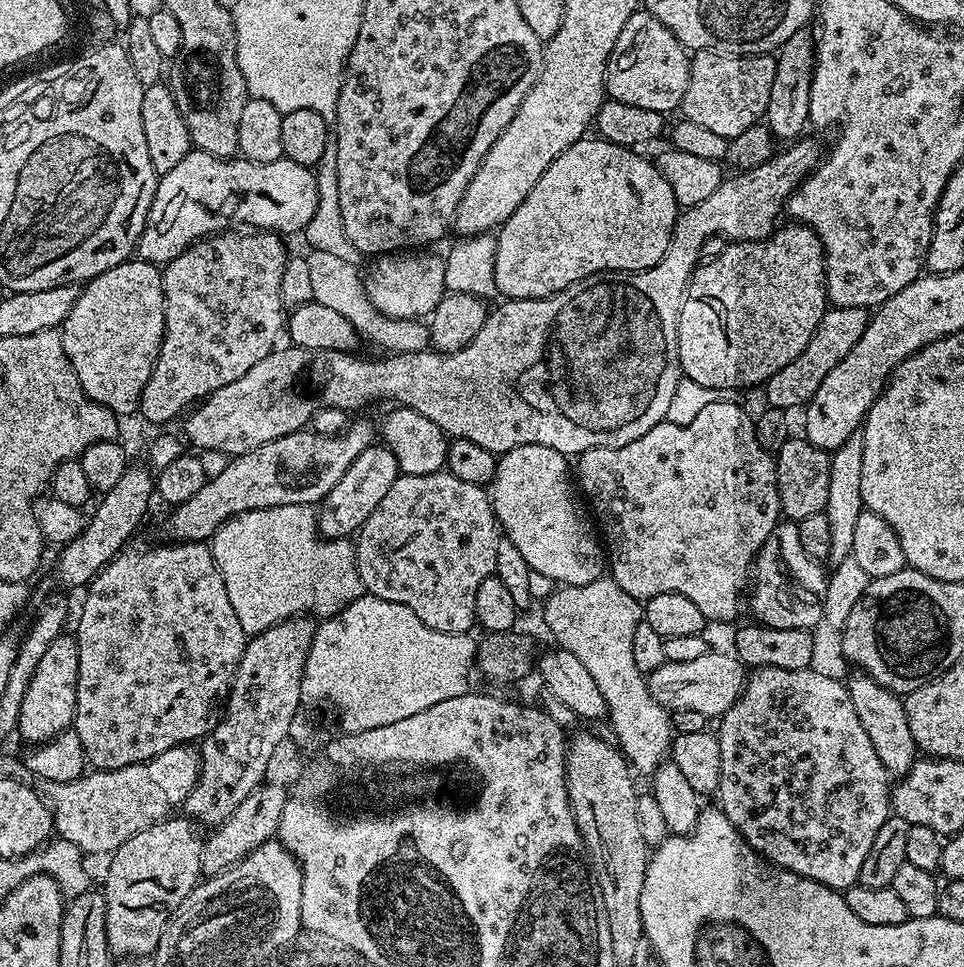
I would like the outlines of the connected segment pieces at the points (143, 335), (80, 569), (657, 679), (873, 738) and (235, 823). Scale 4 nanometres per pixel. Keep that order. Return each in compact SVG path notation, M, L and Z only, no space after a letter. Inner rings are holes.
M129 258L118 266L98 274L80 288L80 296L74 302L68 317L59 329L60 341L70 358L82 390L94 402L106 406L117 417L125 418L140 407L140 395L154 370L158 350L164 337L164 291L159 267L139 258Z
M130 466L114 482L109 492L103 493L96 513L88 516L88 525L74 542L59 549L60 557L56 560L56 584L60 588L80 588L91 584L92 579L106 567L120 552L128 547L132 536L140 528L148 507L154 501L154 476L147 467ZM145 468L145 469L144 469ZM148 472L149 473L148 473ZM132 536L132 537L131 537Z
M710 650L689 662L665 661L646 679L651 696L669 712L695 710L710 718L718 718L740 697L747 677L745 665L733 653Z
M863 674L855 675L847 677L846 683L850 698L854 702L854 710L858 713L858 722L862 722L862 730L866 730L866 735L874 745L878 758L882 758L882 766L888 771L889 777L905 776L918 758L918 749L914 734L910 734L910 722L906 722L903 699L897 693L874 682L874 678Z
M265 782L259 784L248 797L226 818L224 824L215 829L212 837L204 840L204 859L202 868L205 873L215 874L225 872L227 868L235 868L238 862L242 862L258 846L273 839L280 831L280 819L282 818L282 806L286 806L286 798L289 789L280 784Z

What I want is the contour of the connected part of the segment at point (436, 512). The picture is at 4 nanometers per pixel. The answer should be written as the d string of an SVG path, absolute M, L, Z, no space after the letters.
M446 470L434 474L418 474L417 476L402 474L394 482L394 486L390 486L390 490L386 490L386 498L382 498L382 502L378 502L374 514L370 514L370 518L366 518L366 522L355 537L356 565L363 591L367 595L377 596L386 602L398 602L402 606L414 610L414 614L418 614L418 618L422 618L422 622L426 622L426 626L430 626L430 630L438 630L442 634L468 634L473 631L471 628L474 628L476 624L474 598L478 598L478 586L482 586L482 582L487 576L495 573L497 541L498 525L492 509L492 498L484 488L474 486L474 482L462 482L462 478L454 478L454 474L450 474Z

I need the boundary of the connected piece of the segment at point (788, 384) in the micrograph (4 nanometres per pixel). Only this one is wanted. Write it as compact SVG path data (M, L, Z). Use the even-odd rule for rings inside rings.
M829 307L822 322L818 322L818 330L814 330L810 342L806 342L806 350L802 350L802 354L798 354L794 362L782 366L782 370L778 370L778 374L774 374L763 385L762 391L768 399L767 403L773 408L785 410L807 405L822 386L822 378L826 378L826 374L830 374L830 370L834 370L834 366L838 366L838 362L842 362L842 358L846 358L850 350L854 350L854 342L862 338L869 319L870 312L866 308Z

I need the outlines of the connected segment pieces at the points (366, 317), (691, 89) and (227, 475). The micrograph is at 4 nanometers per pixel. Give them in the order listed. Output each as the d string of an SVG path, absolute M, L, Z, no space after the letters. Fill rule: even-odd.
M323 250L309 251L307 266L309 267L313 301L322 306L333 307L338 314L342 314L354 325L361 337L372 340L376 345L384 348L383 351L392 354L422 352L431 347L429 328L425 321L392 319L377 310L366 294L359 267Z
M700 50L691 57L688 70L688 85L682 105L683 119L698 122L698 126L706 126L714 130L714 134L731 138L742 134L750 126L761 123L765 119L770 102L770 86L774 86L774 70L776 56L734 56L727 52Z
M353 419L338 436L301 430L233 456L217 476L209 475L194 498L186 498L186 502L169 511L172 512L168 516L168 532L172 535L169 537L176 542L208 542L231 516L274 506L319 505L338 486L342 474L350 470L350 462L370 447L377 436L375 423Z

